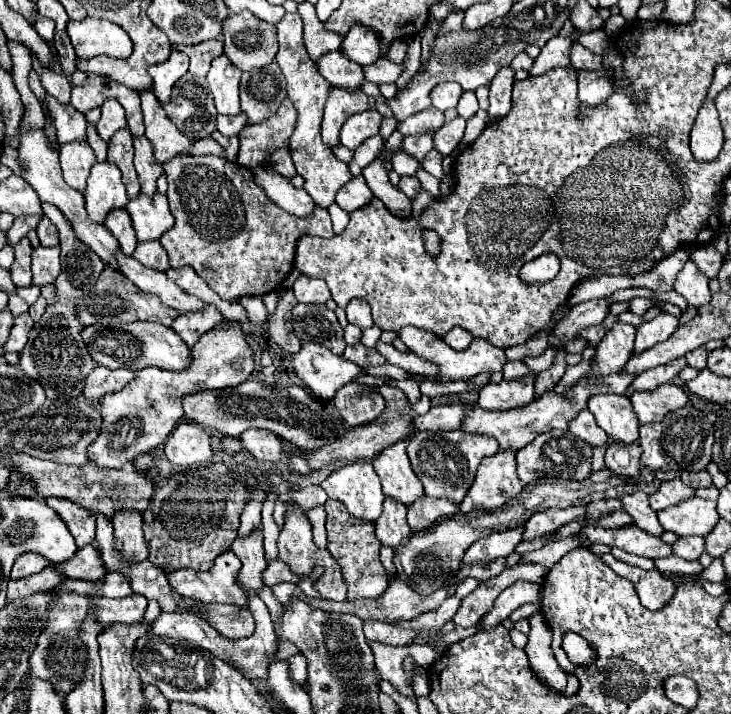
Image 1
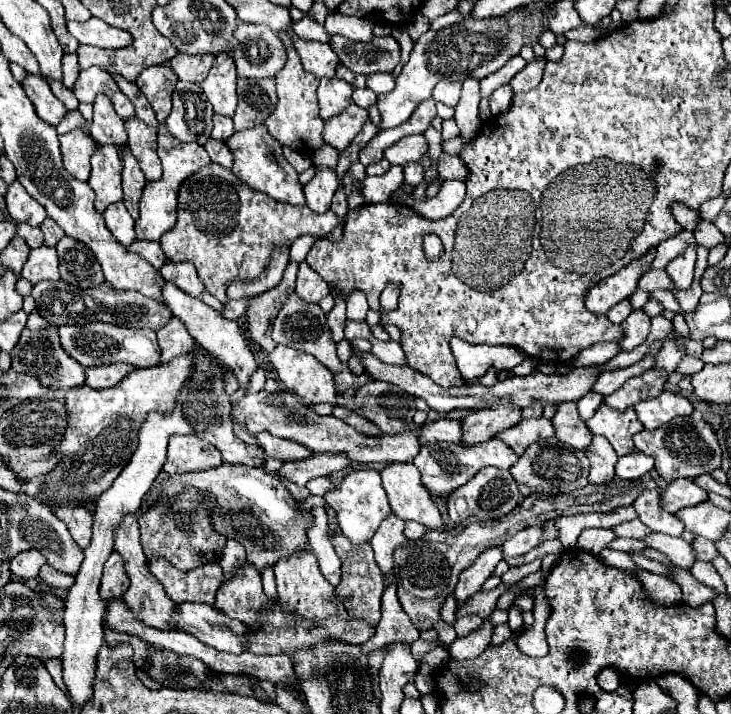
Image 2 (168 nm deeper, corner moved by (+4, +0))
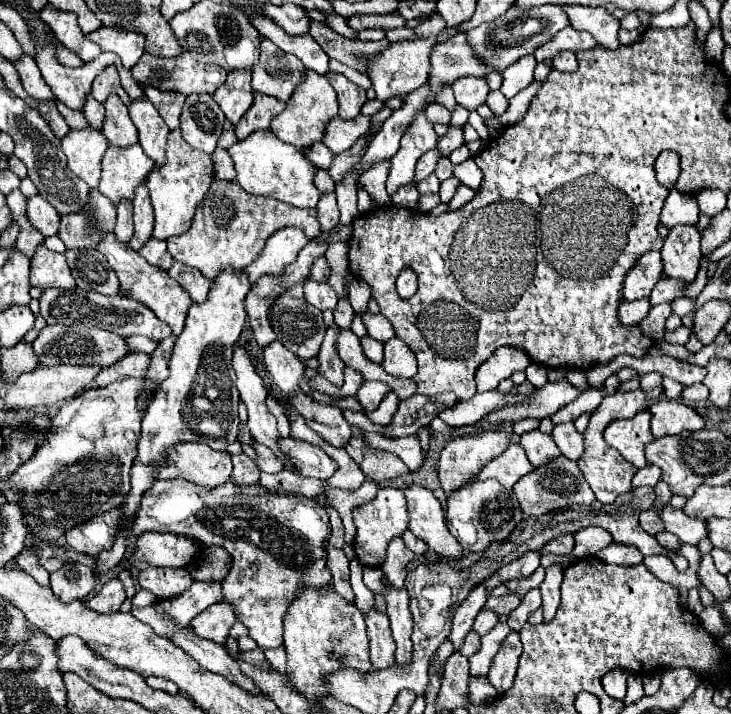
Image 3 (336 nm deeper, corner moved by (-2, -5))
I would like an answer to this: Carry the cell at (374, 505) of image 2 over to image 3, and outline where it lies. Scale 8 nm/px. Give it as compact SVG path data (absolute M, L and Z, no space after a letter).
M378 488L376 498L356 506L352 510L352 518L356 524L356 538L354 538L354 552L364 566L380 566L384 562L384 552L388 546L388 540L392 536L400 536L408 526L408 512L406 512L406 500L404 494L396 488Z

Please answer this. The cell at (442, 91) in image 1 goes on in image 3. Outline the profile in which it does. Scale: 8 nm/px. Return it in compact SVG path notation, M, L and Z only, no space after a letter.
M464 76L452 84L454 98L460 106L466 110L476 110L480 104L486 102L488 96L488 84L486 78L474 78L474 76Z

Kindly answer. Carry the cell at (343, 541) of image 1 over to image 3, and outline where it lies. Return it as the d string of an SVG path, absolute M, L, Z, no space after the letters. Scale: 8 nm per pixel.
M376 606L364 614L366 632L370 640L370 660L374 668L388 668L392 666L394 654L394 640L390 636L390 620L386 612L380 612Z

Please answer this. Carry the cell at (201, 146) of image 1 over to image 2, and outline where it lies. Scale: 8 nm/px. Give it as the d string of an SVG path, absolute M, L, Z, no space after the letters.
M162 123L158 127L158 157L162 161L164 173L158 181L148 181L144 187L144 195L140 199L140 219L136 221L136 237L138 239L152 239L158 241L162 233L174 227L176 223L176 205L178 205L178 189L186 181L186 177L194 175L202 167L210 163L210 157L206 149L198 143L184 143L180 139L174 139L166 131L166 125Z

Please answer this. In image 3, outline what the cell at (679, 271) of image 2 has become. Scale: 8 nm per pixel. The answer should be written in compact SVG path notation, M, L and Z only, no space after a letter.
M674 226L668 232L660 252L666 276L694 282L698 274L698 262L702 258L700 232L696 226Z

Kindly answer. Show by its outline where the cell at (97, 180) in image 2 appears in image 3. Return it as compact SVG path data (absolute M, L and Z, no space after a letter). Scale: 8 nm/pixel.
M136 144L132 148L108 148L102 158L102 178L98 190L116 206L122 198L132 200L132 192L140 180L146 180L152 160Z

